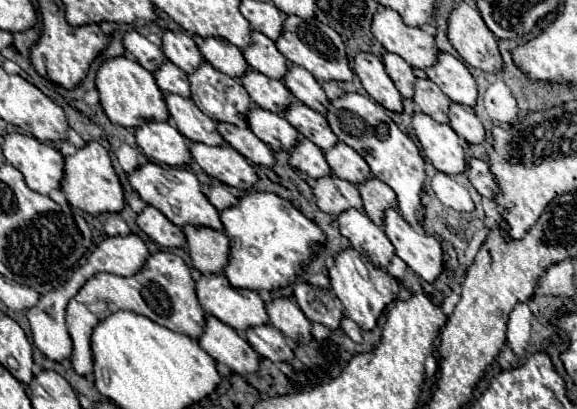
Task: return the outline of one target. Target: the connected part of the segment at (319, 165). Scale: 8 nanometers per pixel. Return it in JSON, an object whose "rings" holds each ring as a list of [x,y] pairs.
{"rings":[[[304,136],[300,138],[298,146],[292,150],[292,156],[290,156],[290,164],[298,170],[298,172],[304,172],[306,176],[318,180],[322,176],[330,176],[332,170],[324,158],[324,152],[312,144],[310,140],[306,140]]]}

